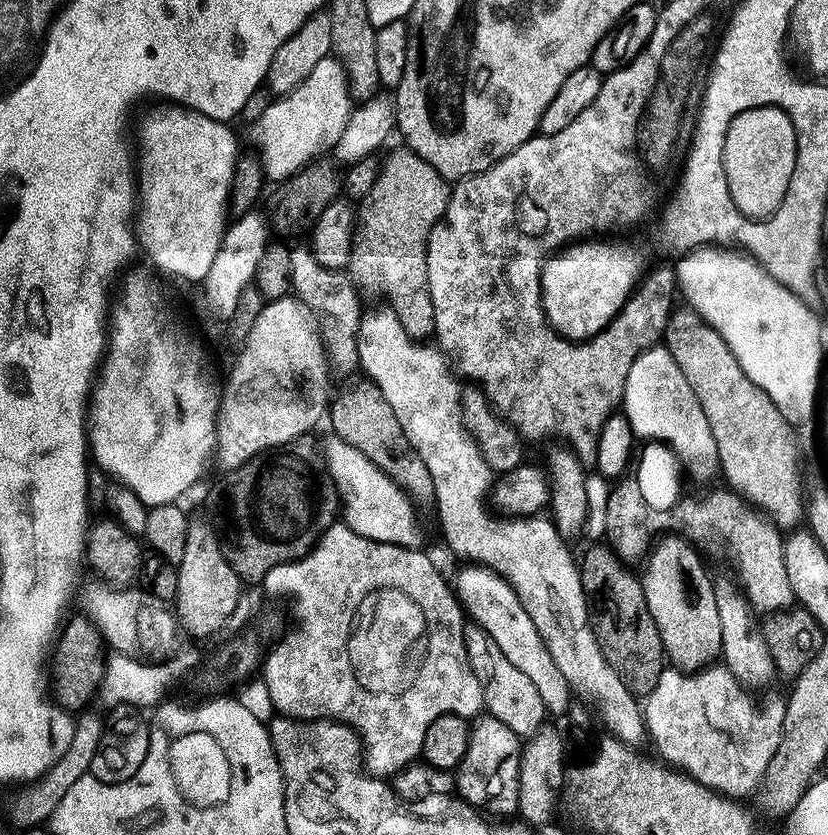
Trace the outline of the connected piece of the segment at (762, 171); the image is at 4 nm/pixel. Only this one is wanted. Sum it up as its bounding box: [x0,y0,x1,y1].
[724,112,796,216]

